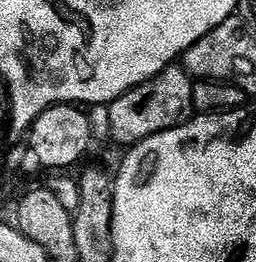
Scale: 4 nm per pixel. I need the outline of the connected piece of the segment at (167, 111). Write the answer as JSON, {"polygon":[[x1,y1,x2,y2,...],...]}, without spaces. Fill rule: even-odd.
{"polygon":[[183,65,167,66,158,76,127,90,122,96,107,103,108,134,123,148,137,146,142,140,158,132,180,126,193,117,192,83,194,79]]}

